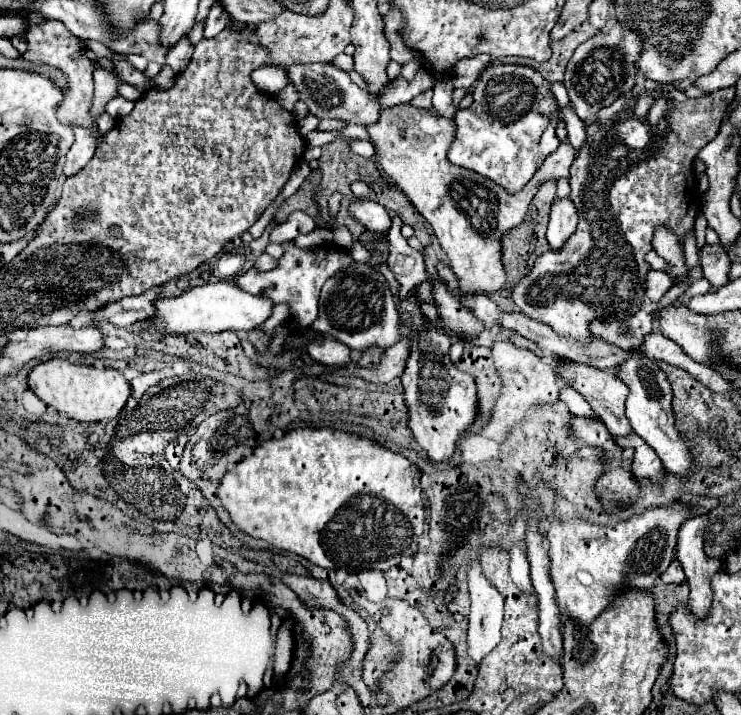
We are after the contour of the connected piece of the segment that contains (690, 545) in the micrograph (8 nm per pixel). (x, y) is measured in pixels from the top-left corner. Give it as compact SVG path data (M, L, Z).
M691 517L679 529L677 559L685 571L689 583L689 609L693 617L705 619L711 609L711 577L721 569L719 559L711 559L703 551L703 533L707 517Z

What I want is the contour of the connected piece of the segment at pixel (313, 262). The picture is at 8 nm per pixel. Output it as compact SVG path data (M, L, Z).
M291 241L283 243L285 255L279 259L277 267L267 273L257 273L255 269L249 269L245 275L241 275L235 283L253 295L263 295L271 297L275 303L289 303L291 315L297 317L299 327L311 325L317 317L317 301L319 301L319 291L323 283L333 277L339 269L345 269L347 265L353 263L353 259L337 249L337 247L317 247L317 249L299 249Z

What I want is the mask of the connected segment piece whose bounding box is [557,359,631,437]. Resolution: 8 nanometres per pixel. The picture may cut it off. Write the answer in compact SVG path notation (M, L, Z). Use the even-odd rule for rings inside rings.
M561 359L557 373L559 373L559 377L567 379L577 393L581 393L585 397L585 401L593 407L593 411L601 417L601 421L605 421L605 427L609 429L611 435L625 437L627 433L631 433L631 425L629 425L629 421L625 417L625 409L623 409L623 401L627 397L627 387L623 387L623 383L615 377L615 373L611 369L597 369L587 363L569 363L567 359Z

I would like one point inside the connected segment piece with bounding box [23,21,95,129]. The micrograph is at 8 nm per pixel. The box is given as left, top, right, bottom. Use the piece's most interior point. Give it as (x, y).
(49, 43)

